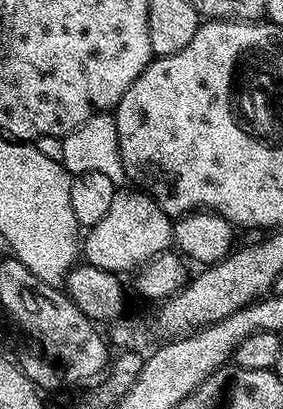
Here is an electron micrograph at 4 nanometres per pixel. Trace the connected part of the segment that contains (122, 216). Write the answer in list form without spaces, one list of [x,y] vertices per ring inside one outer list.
[[[140,190],[132,191],[136,192],[117,191],[106,214],[87,229],[88,237],[83,237],[83,259],[96,268],[117,274],[131,273],[172,244],[173,221],[152,201],[151,196]]]

